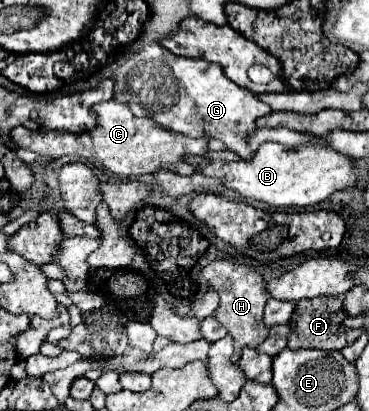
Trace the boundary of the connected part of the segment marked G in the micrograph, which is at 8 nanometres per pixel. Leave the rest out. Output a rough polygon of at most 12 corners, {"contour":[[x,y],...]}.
{"contour":[[145,46],[115,100],[251,158],[273,112],[219,66]]}

